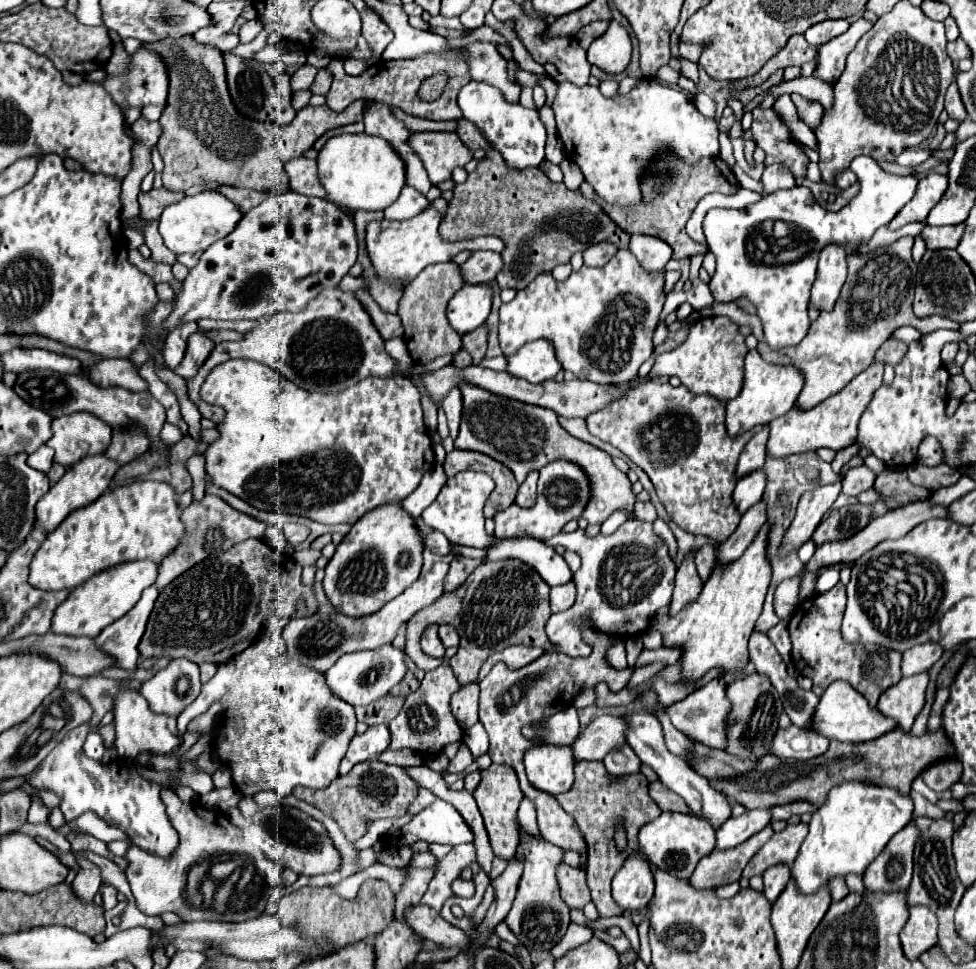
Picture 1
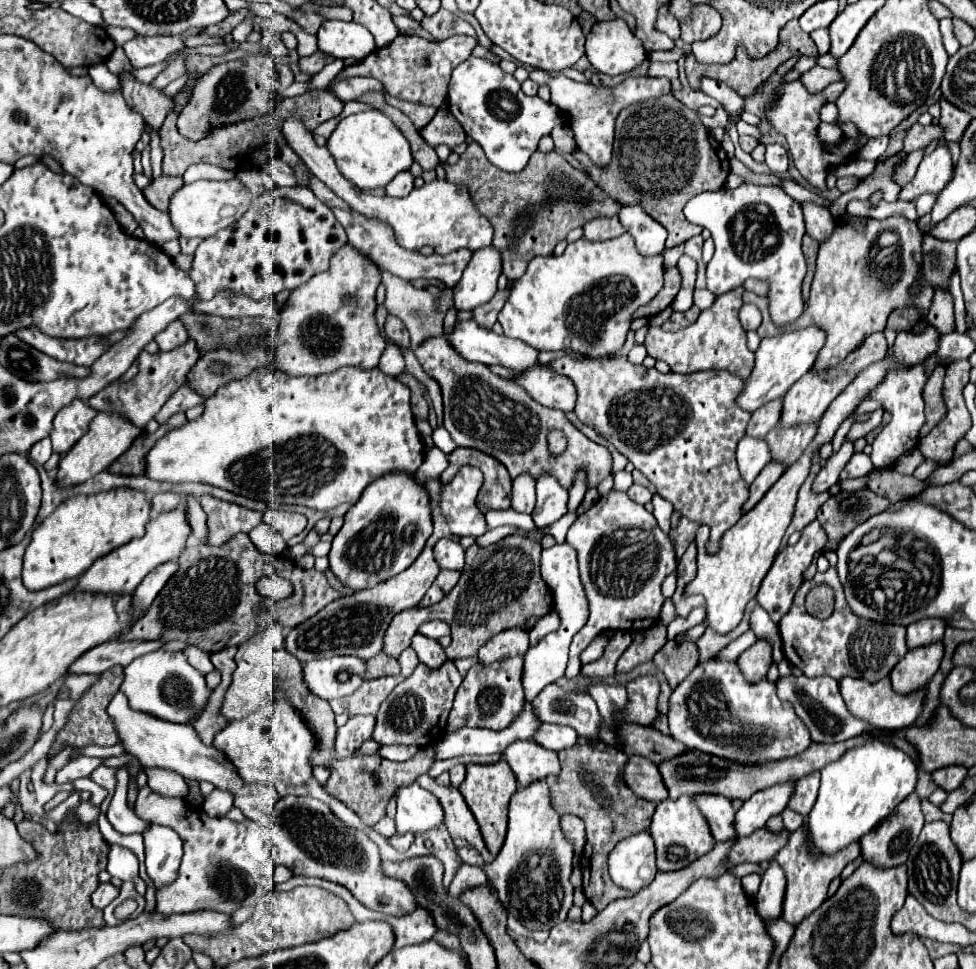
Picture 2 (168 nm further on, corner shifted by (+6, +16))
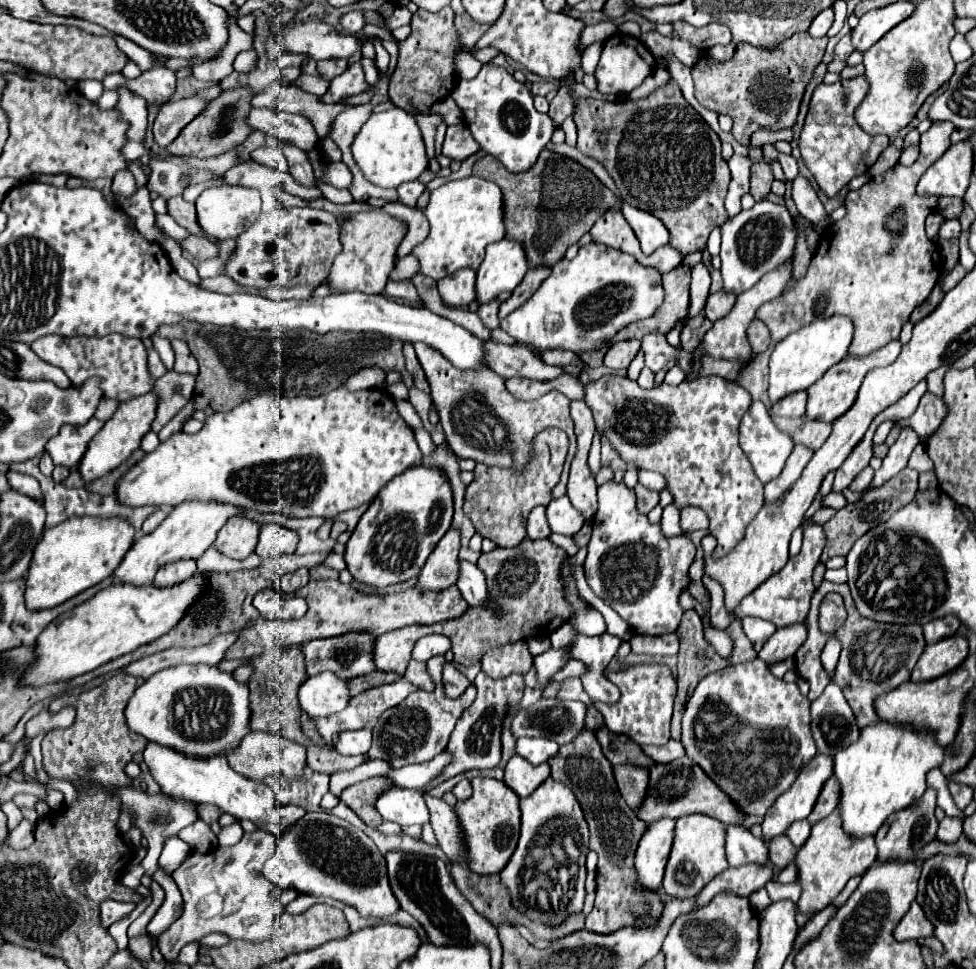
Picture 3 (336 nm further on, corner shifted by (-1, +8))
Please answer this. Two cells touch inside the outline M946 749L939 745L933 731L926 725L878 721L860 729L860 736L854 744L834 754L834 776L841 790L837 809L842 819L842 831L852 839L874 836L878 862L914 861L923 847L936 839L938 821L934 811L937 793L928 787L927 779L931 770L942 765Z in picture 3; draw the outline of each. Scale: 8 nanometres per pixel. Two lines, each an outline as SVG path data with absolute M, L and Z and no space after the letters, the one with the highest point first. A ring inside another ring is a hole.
M878 721L860 729L860 736L854 744L849 744L848 748L834 754L834 776L841 790L837 809L842 819L842 831L852 839L876 835L894 812L920 800L928 787L928 773L942 765L946 749L939 745L933 731L926 725Z
M927 787L920 800L914 801L909 807L899 812L894 812L891 817L888 817L888 820L885 820L880 831L874 835L874 842L876 842L878 848L878 862L898 861L898 863L908 863L914 861L916 855L920 855L923 847L936 839L938 828L938 821L934 814L936 803L936 790Z

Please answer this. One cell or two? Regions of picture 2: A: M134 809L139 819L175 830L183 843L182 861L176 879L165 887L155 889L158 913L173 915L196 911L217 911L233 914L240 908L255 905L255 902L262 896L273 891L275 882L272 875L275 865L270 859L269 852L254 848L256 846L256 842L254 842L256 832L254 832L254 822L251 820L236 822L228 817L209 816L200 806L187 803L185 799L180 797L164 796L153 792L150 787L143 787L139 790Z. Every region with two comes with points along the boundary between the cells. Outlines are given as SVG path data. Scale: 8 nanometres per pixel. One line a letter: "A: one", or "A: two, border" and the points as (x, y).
A: one

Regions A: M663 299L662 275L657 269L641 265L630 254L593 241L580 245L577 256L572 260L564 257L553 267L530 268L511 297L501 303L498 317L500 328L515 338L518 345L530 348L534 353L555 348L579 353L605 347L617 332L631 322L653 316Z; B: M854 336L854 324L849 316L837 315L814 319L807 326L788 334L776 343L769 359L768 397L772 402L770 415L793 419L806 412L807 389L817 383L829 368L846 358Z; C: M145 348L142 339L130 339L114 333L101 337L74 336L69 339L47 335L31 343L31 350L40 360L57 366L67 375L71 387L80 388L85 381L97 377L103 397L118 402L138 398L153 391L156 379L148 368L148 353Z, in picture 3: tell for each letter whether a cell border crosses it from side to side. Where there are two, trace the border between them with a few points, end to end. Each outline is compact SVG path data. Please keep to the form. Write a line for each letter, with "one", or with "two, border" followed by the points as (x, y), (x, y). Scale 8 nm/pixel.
A: two, border (552, 267), (537, 289), (522, 304), (500, 319)
B: two, border (806, 391), (794, 391), (773, 403)
C: one

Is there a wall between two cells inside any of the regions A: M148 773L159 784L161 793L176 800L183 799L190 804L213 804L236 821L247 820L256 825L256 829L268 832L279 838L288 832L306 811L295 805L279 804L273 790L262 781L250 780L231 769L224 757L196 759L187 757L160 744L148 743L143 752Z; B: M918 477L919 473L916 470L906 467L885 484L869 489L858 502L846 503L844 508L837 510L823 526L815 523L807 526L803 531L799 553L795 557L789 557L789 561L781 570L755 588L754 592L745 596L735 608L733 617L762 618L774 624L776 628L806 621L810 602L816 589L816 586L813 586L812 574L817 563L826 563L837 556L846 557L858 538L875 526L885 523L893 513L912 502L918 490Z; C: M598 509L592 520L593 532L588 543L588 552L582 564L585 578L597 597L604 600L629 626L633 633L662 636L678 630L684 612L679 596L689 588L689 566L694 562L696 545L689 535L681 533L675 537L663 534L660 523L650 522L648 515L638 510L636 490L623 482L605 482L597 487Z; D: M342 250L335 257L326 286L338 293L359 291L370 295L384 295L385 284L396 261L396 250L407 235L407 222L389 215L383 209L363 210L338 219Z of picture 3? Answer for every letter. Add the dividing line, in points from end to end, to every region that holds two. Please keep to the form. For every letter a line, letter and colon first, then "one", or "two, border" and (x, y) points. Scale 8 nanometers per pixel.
A: one
B: two, border (822, 526), (825, 534), (825, 545), (819, 557), (820, 561)
C: one
D: one

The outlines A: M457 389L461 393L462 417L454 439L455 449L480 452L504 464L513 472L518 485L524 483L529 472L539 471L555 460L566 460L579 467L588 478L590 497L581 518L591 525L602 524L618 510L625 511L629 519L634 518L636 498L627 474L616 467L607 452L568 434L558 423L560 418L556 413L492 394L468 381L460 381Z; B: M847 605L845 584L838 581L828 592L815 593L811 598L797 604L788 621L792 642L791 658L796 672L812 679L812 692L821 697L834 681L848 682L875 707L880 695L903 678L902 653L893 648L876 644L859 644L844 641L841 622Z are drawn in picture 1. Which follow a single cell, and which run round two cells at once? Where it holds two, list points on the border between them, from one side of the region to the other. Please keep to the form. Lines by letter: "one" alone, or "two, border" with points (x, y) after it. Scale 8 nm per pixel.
A: one
B: one

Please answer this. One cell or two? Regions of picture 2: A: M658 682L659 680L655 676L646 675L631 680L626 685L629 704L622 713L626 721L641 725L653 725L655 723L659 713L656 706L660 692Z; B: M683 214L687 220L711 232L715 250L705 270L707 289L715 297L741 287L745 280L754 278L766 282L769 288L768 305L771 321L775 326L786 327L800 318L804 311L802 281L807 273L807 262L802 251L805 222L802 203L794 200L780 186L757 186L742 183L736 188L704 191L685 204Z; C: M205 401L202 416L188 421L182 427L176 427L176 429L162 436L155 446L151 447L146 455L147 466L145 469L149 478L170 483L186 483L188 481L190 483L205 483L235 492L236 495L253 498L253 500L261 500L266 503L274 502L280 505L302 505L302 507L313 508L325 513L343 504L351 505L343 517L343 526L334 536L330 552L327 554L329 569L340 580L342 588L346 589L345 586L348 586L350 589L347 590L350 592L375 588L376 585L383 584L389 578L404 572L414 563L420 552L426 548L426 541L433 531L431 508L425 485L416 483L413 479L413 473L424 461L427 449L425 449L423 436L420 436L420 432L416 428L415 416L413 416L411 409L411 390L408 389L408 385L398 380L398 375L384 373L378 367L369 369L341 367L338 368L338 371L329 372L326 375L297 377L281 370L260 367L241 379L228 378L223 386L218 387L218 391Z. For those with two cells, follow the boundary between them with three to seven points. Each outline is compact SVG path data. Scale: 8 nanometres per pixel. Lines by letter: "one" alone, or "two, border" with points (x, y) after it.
A: one
B: one
C: two, border (412, 473), (391, 471), (382, 475), (351, 505)

